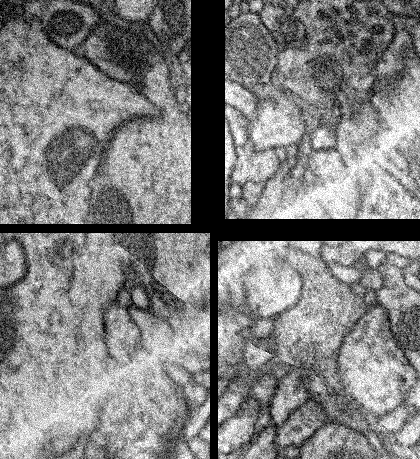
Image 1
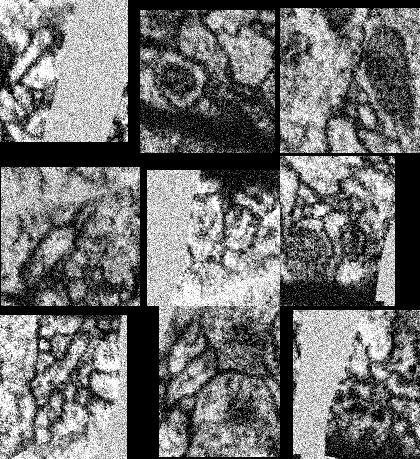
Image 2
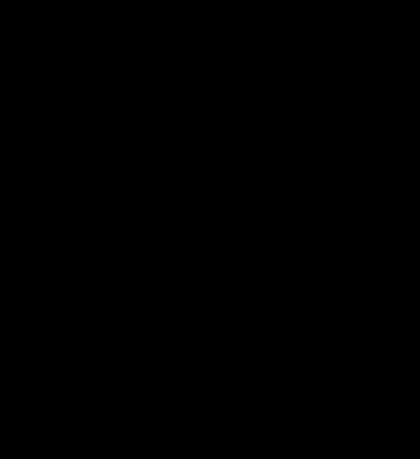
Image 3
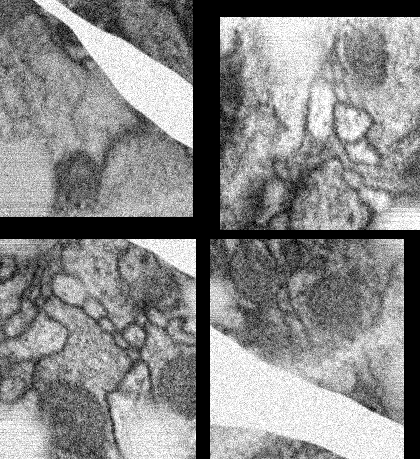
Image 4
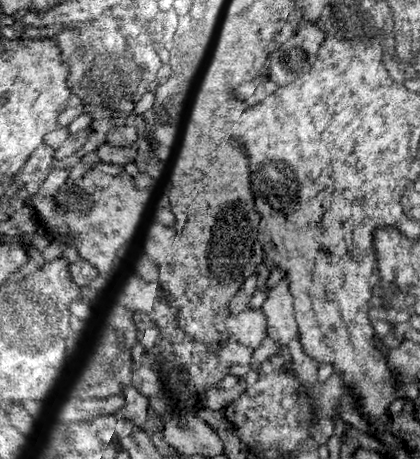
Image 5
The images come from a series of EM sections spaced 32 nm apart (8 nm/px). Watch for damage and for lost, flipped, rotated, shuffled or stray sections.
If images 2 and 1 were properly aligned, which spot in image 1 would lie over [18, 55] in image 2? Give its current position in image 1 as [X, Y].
[195, 409]

